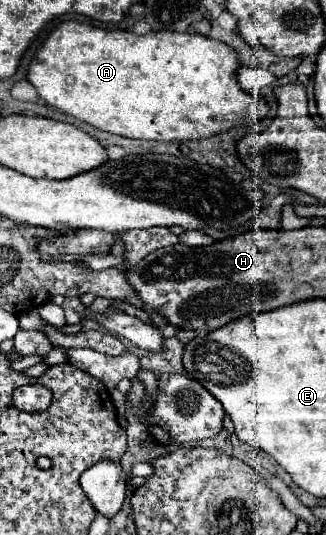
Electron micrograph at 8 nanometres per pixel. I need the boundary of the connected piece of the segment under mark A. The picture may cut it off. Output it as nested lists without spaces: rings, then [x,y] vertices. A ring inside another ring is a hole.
[[[65,20],[61,24],[57,24],[49,34],[47,38],[43,40],[43,44],[39,46],[37,50],[37,58],[29,64],[27,68],[27,80],[37,88],[37,94],[39,98],[57,108],[59,112],[63,114],[69,114],[69,116],[75,116],[99,130],[105,130],[105,132],[111,132],[111,134],[119,134],[119,136],[127,136],[127,138],[143,138],[143,140],[159,140],[159,142],[171,142],[171,140],[197,140],[197,138],[209,138],[217,132],[225,132],[229,128],[247,128],[251,124],[255,124],[257,120],[261,118],[267,118],[267,104],[265,100],[261,98],[253,98],[249,94],[245,94],[237,80],[235,80],[235,70],[239,68],[239,60],[237,60],[237,54],[235,50],[229,50],[227,44],[219,42],[219,40],[209,40],[209,38],[203,38],[199,34],[179,34],[179,32],[149,32],[145,36],[137,36],[129,30],[103,30],[103,28],[97,28],[97,26],[91,26],[91,24],[85,24],[85,22],[75,22],[75,20]]]

